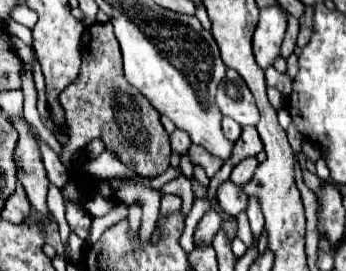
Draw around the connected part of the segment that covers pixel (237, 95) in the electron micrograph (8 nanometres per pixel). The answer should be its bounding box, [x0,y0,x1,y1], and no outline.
[217,69,259,127]

